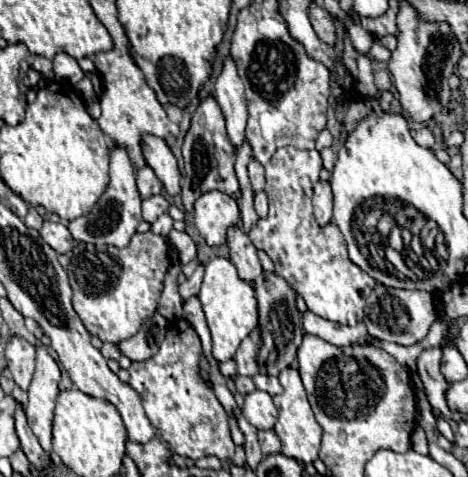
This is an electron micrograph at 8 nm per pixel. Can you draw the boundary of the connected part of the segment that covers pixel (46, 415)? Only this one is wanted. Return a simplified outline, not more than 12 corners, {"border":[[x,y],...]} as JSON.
{"border":[[39,346],[27,422],[47,454],[59,366]]}

